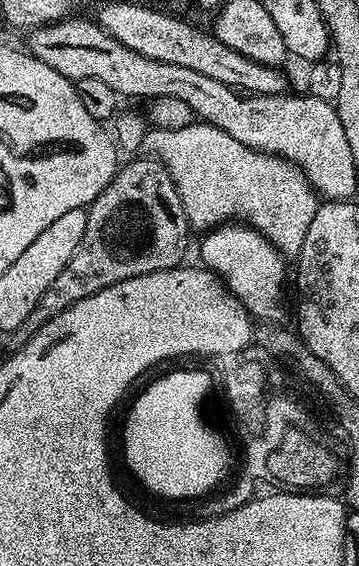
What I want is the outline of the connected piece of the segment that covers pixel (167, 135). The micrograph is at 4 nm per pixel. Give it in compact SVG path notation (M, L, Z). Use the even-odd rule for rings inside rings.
M195 122L171 132L151 127L143 138L141 151L151 157L157 157L167 168L172 182L175 183L175 190L179 192L180 202L183 203L184 214L191 229L209 230L227 222L245 222L251 228L258 229L260 235L267 236L283 257L296 258L300 254L308 222L312 222L320 200L294 161L273 156L271 152L257 152L255 148L236 142L232 134L205 122Z

